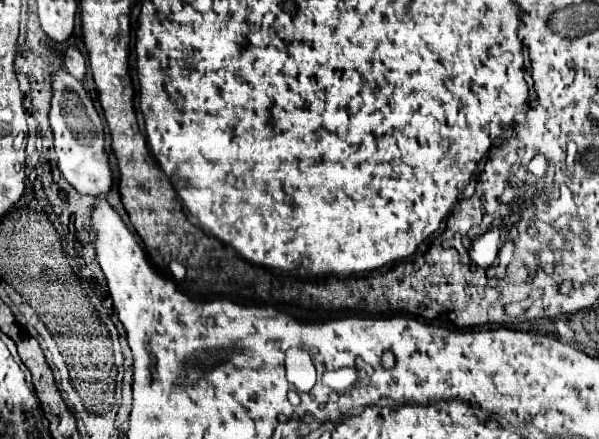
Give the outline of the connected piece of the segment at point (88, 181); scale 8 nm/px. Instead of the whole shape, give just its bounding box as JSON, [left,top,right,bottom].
[51,68,113,198]

